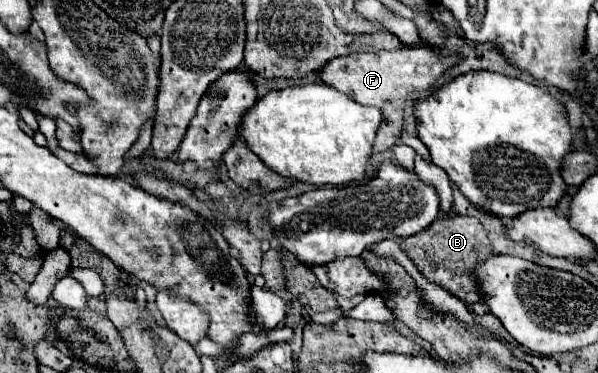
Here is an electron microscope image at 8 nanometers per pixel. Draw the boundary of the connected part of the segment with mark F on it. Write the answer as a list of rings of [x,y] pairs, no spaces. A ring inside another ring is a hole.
[[[402,47],[398,51],[376,51],[376,53],[352,53],[346,57],[332,59],[322,69],[322,81],[342,93],[346,93],[356,103],[376,105],[384,111],[384,121],[380,125],[376,137],[376,151],[384,151],[398,143],[398,137],[404,129],[404,103],[406,99],[420,99],[428,87],[444,75],[444,71],[452,69],[464,61],[464,55],[452,53],[442,57],[434,47]]]

